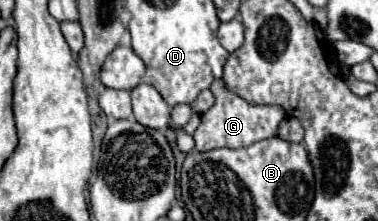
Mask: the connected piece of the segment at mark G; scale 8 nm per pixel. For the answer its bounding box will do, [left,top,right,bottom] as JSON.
[194,79,286,151]

